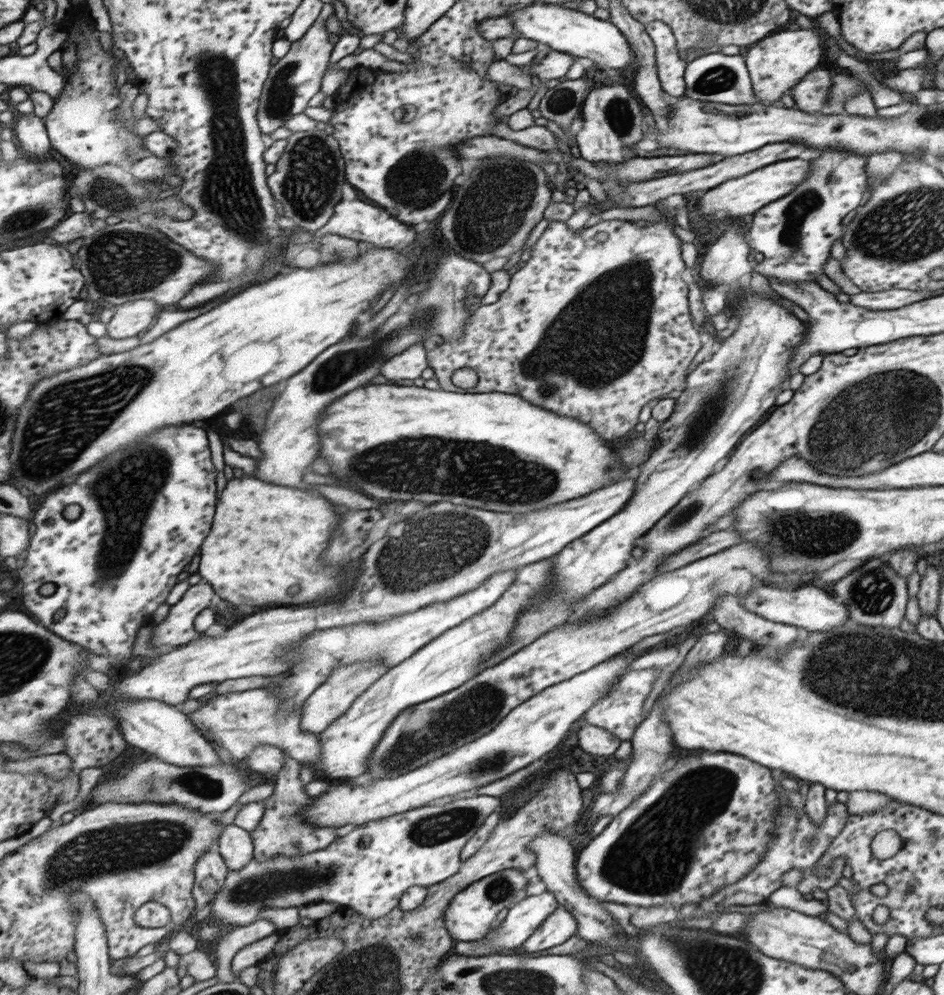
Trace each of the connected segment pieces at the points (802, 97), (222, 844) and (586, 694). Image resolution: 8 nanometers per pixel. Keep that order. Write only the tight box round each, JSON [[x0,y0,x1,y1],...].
[[790,67,833,113],[217,822,256,870],[306,654,637,830]]

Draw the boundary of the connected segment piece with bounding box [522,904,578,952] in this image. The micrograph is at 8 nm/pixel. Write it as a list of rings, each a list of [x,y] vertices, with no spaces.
[[[558,904],[558,907],[554,909],[554,914],[536,928],[524,941],[522,948],[526,952],[536,952],[564,944],[568,938],[576,934],[576,928],[578,928],[576,917],[566,907]]]

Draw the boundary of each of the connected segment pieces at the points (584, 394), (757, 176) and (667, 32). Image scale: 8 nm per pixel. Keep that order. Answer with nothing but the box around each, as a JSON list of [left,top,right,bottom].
[[427,206,702,440],[699,156,810,218],[645,21,687,96]]

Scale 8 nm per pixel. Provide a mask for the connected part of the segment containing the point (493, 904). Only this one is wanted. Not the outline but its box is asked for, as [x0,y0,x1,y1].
[446,869,526,942]

